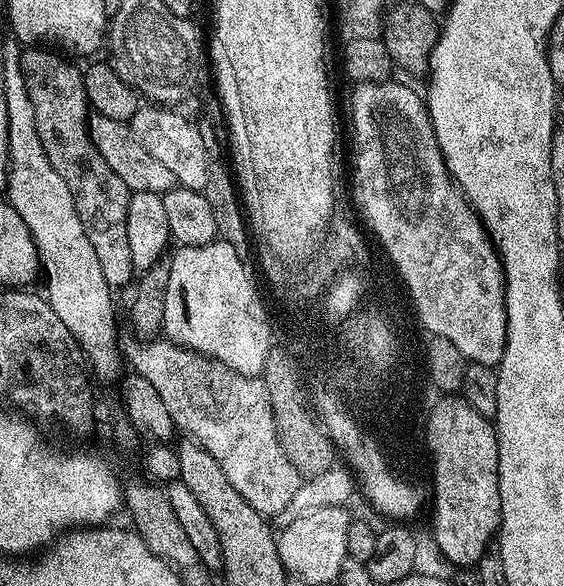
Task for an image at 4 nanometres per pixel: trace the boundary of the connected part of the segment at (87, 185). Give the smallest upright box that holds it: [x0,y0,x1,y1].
[20,46,134,289]

